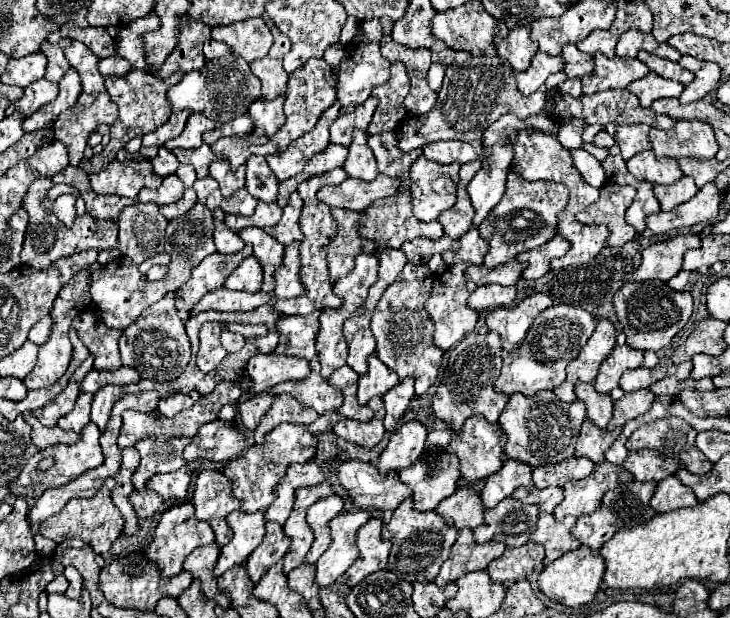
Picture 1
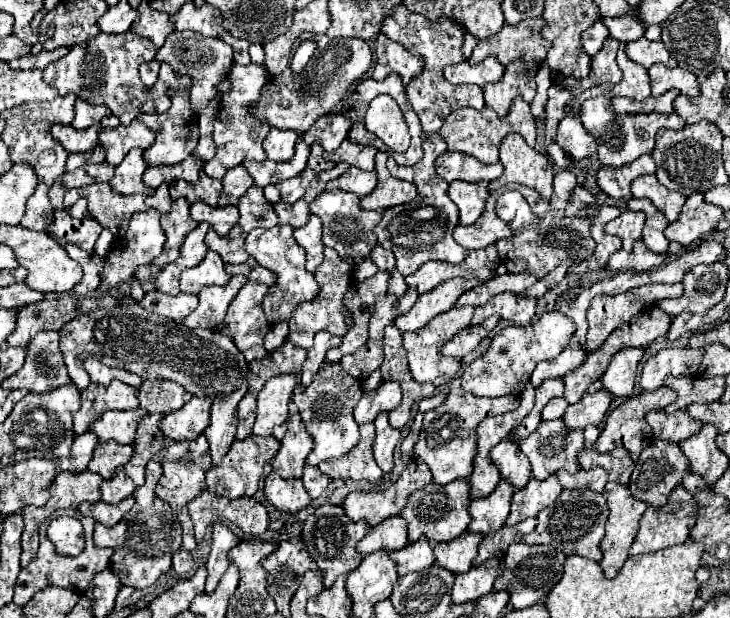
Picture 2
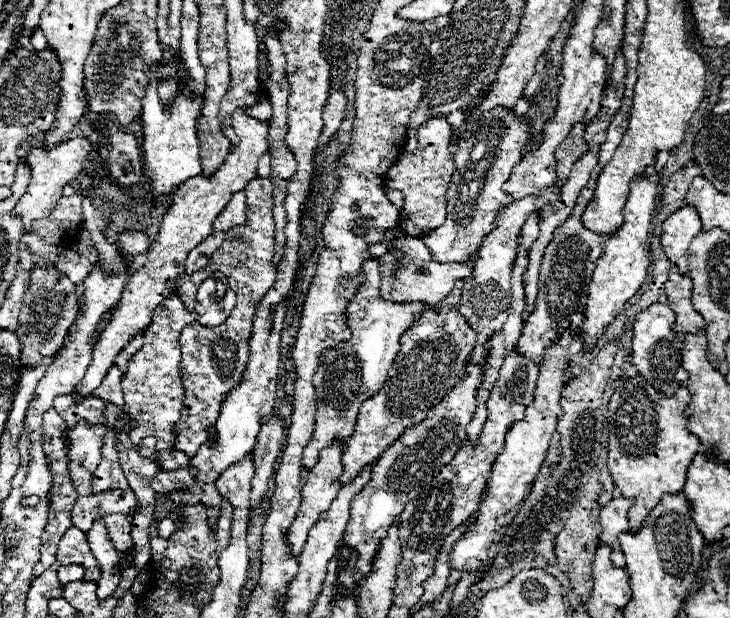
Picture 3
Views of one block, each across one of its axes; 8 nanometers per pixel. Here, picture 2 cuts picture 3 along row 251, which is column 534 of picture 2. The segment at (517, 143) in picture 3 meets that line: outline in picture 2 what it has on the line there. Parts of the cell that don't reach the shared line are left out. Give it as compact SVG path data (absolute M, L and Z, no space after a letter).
M560 418L540 422L540 426L530 436L520 440L520 450L530 458L532 474L536 480L544 480L560 468L576 474L576 456L582 448L584 432L568 430Z

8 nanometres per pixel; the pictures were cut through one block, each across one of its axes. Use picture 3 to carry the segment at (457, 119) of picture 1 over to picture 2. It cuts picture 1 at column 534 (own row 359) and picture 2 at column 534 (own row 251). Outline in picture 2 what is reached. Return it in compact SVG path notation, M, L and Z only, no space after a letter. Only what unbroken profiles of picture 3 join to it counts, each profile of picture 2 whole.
M508 134L500 146L500 162L504 164L504 174L496 180L502 184L516 182L528 186L540 194L542 200L550 200L554 170L548 158L534 148L530 148L518 134Z

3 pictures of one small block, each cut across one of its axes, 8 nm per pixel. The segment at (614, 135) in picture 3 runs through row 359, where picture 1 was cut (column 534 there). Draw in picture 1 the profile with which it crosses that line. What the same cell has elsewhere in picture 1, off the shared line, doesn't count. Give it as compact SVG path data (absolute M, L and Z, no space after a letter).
M540 514L536 530L532 532L532 542L542 544L546 548L544 562L554 562L566 552L572 552L580 546L576 538L572 538L570 530L574 526L576 518L568 516L564 520L554 520L552 514Z

